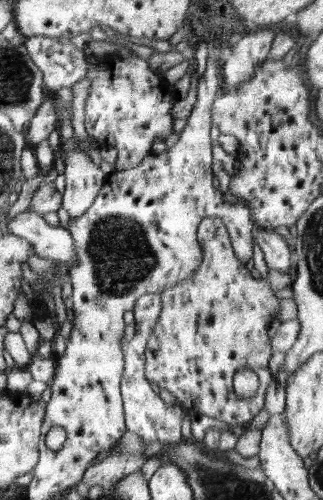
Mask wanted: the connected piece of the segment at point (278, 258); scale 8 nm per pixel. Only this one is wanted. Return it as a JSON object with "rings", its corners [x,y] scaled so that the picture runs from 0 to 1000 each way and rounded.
{"rings":[[[799,456],[786,478],[793,492],[811,504],[827,538],[885,546],[892,532],[898,532],[898,496],[892,496],[892,488],[858,466],[833,458]]]}

